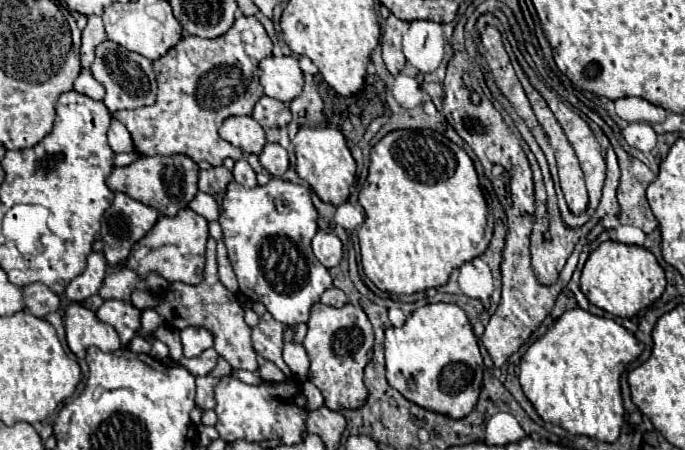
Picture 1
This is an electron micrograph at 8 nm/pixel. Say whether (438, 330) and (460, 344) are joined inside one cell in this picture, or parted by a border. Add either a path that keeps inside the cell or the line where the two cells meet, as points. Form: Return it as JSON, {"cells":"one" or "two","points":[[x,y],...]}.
{"cells":"one","points":[[453,340]]}

